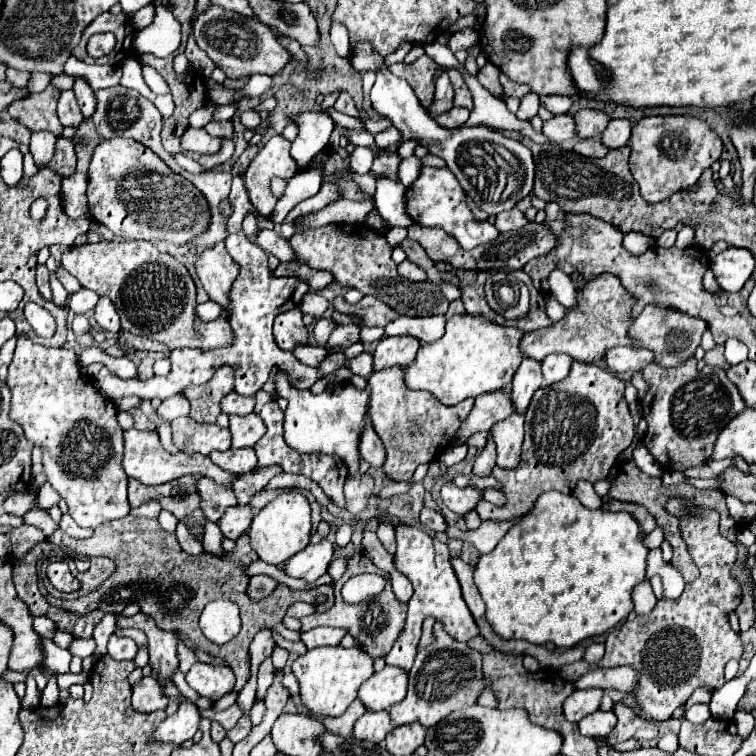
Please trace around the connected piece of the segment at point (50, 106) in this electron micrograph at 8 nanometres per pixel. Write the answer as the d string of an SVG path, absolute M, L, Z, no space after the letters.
M54 87L44 89L42 93L28 95L20 101L18 117L14 117L18 123L22 123L30 131L50 131L56 137L62 135L62 123L56 115L56 101L60 91Z

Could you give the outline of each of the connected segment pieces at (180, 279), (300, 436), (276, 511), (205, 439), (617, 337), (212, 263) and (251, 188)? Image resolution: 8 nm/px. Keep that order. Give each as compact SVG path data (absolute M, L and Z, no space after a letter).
M100 241L68 247L62 255L62 267L72 273L82 287L112 299L124 331L150 337L170 349L210 349L226 347L234 341L230 321L224 315L208 323L200 319L200 327L196 325L196 287L188 269L150 241Z
M278 371L274 375L276 393L288 401L286 409L286 421L284 421L284 437L290 447L294 447L298 453L326 453L326 455L338 455L346 467L348 473L354 475L360 469L360 451L358 451L358 437L362 435L362 427L366 425L366 413L368 413L368 391L356 389L350 383L340 383L338 387L331 387L324 392L314 395L310 389L296 389L290 379L286 379L284 371Z
M288 491L270 501L260 513L254 515L254 521L248 529L252 539L252 549L266 563L278 565L288 561L292 555L302 551L310 541L310 503L302 493Z
M192 417L174 419L172 435L174 435L174 443L184 453L208 455L214 449L218 451L230 449L230 429L224 429L220 425L198 423Z
M598 275L592 281L586 281L582 289L578 289L576 295L576 307L566 309L564 319L552 323L550 327L536 329L532 333L526 333L522 339L522 353L526 357L542 361L550 353L566 353L576 361L582 363L594 363L598 359L604 359L606 351L618 345L628 347L640 347L636 339L630 339L628 329L634 323L632 309L634 309L634 295L630 295L618 281L608 281L616 277Z
M224 243L206 249L196 259L196 273L208 297L230 311L230 287L234 285L234 277L238 277L238 263L230 259Z
M274 135L260 153L252 159L248 171L246 171L246 189L252 205L262 215L272 215L276 197L270 191L270 179L272 177L294 177L298 167L294 157L290 155L292 141L284 139L282 135Z

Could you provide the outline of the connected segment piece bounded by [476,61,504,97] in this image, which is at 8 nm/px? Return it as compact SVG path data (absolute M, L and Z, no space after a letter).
M490 61L478 71L478 81L492 93L492 95L496 95L496 97L504 97L502 95L502 85L500 85L500 81L498 81L498 75L496 73L500 73L498 71L498 67L494 67Z

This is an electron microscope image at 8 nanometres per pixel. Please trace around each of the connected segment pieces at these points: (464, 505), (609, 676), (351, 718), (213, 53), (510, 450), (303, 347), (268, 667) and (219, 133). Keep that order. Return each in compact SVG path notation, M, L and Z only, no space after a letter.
M446 483L446 485L442 485L442 501L446 503L446 507L450 511L454 511L456 515L462 517L470 509L476 507L476 503L478 503L478 491L470 489L470 487L460 489L460 487L452 485L452 483Z
M618 667L618 669L590 669L578 679L574 679L576 689L616 689L620 693L634 691L638 683L638 673L632 667Z
M356 699L356 701L352 701L352 705L340 715L340 717L334 717L334 719L330 719L330 717L324 717L324 727L328 729L328 731L332 731L332 733L336 733L336 735L342 735L342 737L348 737L350 733L352 733L352 727L354 727L354 723L358 721L358 717L360 715L364 715L366 713L366 707L360 703L360 699Z
M212 5L194 23L194 37L200 49L226 73L228 79L246 79L254 73L276 75L288 63L290 53L278 43L272 29L258 19L242 17L234 11L222 11L222 7Z
M514 413L506 419L502 419L502 423L496 423L490 433L492 439L496 443L496 453L498 453L498 465L500 467L516 467L520 461L520 445L522 445L522 437L524 437L524 415L522 413Z
M300 343L298 347L294 347L294 357L300 361L300 363L306 363L306 365L312 365L312 367L318 367L320 361L328 355L326 349L322 347L314 347L314 345L306 345L306 343Z
M267 658L259 667L258 671L258 691L256 693L256 701L264 700L268 687L273 681L273 665L271 658Z
M212 121L204 127L204 131L212 137L230 137L230 135L233 135L234 128L231 121Z

